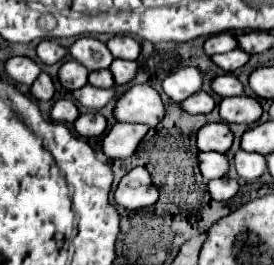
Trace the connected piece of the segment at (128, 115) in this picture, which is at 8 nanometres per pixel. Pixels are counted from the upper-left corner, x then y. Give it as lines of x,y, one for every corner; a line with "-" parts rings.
136,84
116,100
112,114
118,122
138,122
154,128
164,116
164,104
152,86

